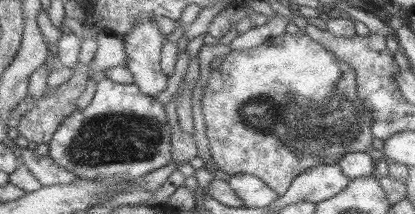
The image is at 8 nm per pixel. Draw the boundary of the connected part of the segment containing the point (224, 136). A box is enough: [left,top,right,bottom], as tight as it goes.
[201,33,372,197]

